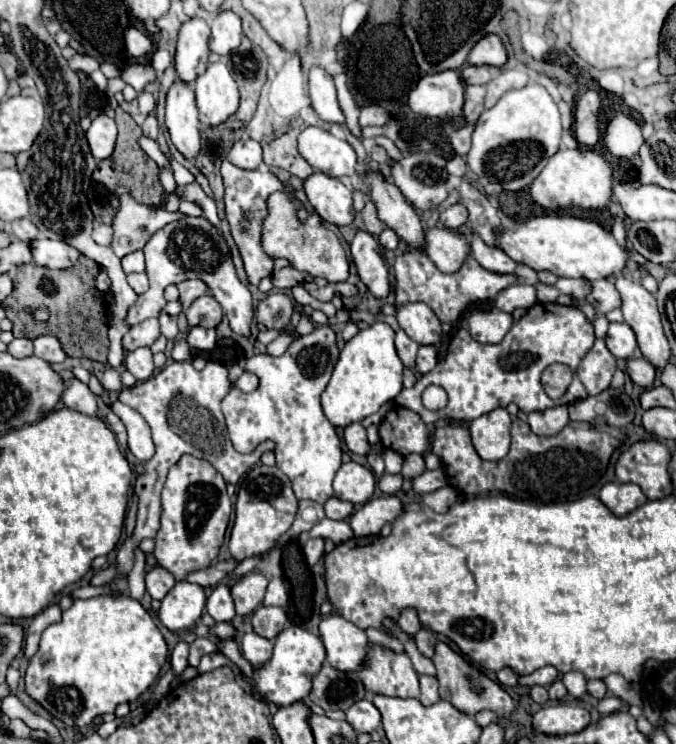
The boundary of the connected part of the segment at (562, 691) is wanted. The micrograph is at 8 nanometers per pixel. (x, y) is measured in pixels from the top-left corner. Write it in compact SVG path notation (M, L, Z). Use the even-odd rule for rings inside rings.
M556 679L550 687L548 687L548 695L550 695L550 701L562 701L566 697L566 687L560 679Z

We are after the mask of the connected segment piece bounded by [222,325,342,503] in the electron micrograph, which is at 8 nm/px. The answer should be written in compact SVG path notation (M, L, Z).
M328 325L316 327L310 335L292 341L280 357L262 353L246 359L244 371L256 373L260 379L258 389L252 393L232 389L222 399L222 413L234 449L252 453L262 441L274 441L276 467L292 481L294 495L316 503L326 503L334 495L332 479L342 465L340 439L320 405L320 395L330 381L338 353L336 333Z

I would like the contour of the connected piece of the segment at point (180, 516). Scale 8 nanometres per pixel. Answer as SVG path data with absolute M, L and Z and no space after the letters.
M184 455L170 469L162 489L162 515L156 535L154 557L176 579L184 579L188 573L206 569L218 555L224 543L232 503L226 495L226 483L222 475L204 459Z

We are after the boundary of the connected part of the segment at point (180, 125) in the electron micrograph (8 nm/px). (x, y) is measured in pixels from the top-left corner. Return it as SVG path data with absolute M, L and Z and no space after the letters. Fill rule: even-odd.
M176 81L166 97L166 127L174 147L194 159L200 153L200 125L192 85Z

